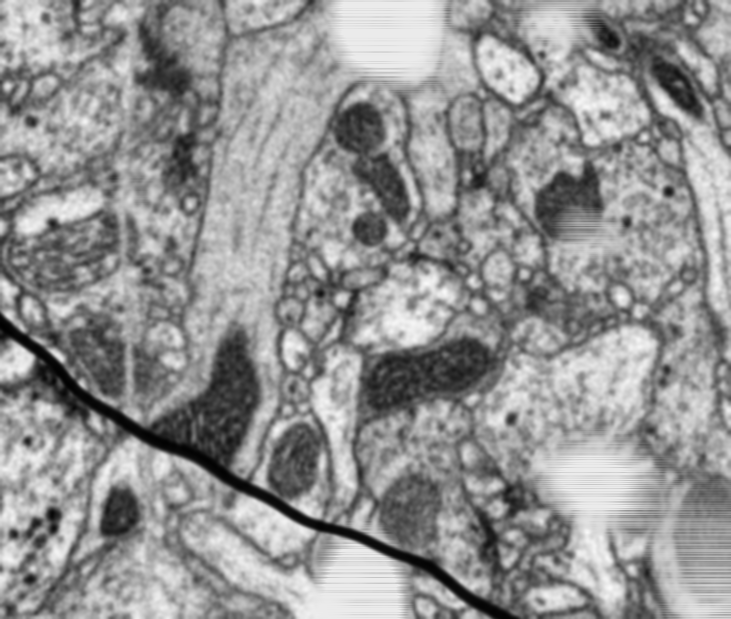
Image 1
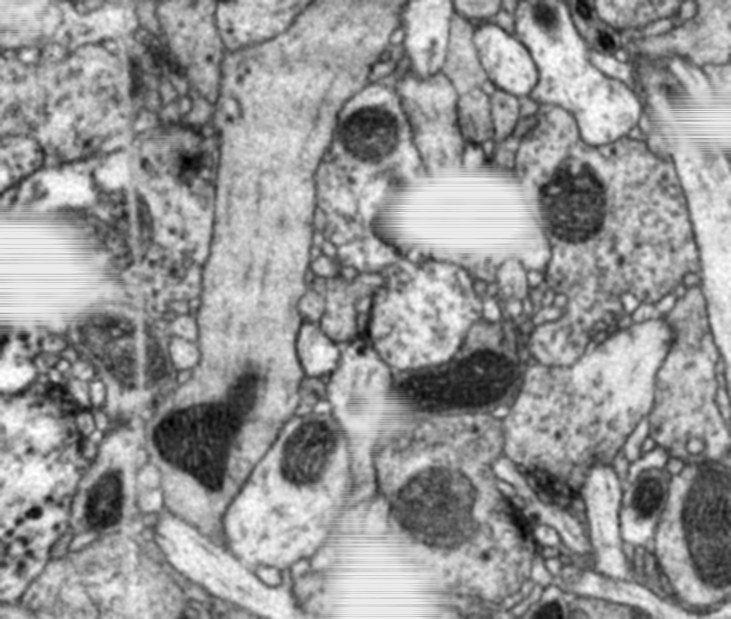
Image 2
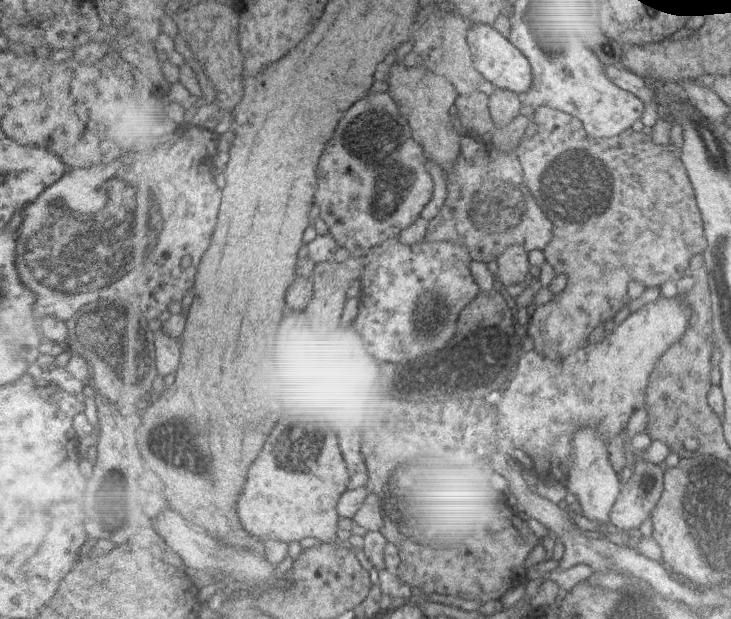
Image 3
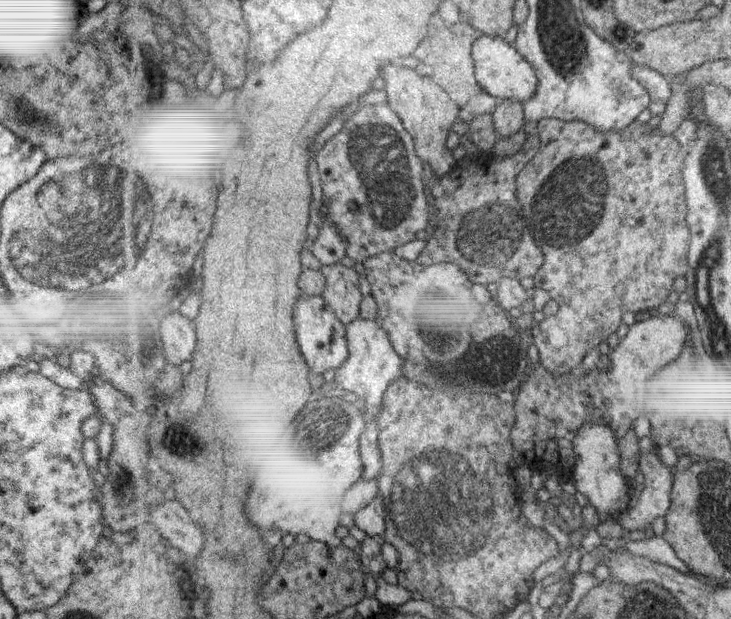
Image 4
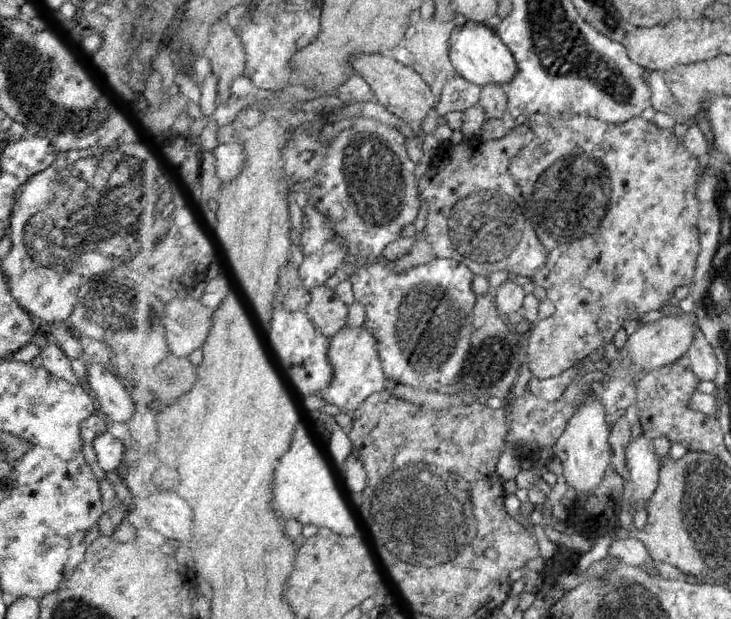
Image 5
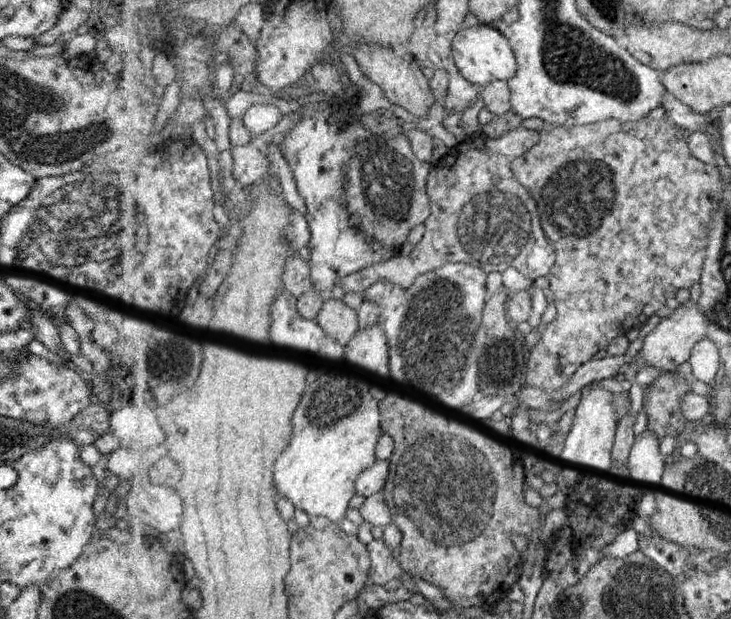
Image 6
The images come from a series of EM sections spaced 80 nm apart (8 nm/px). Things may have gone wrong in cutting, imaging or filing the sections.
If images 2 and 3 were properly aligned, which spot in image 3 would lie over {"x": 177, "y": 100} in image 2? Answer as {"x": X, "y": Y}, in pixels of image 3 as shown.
{"x": 192, "y": 108}

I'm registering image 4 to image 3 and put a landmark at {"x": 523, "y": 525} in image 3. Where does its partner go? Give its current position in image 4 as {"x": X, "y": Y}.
{"x": 534, "y": 532}

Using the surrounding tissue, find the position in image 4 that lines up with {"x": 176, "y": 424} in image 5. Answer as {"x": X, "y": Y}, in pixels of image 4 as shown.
{"x": 172, "y": 428}

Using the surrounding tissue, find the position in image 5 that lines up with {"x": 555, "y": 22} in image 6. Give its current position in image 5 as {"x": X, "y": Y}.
{"x": 551, "y": 18}

